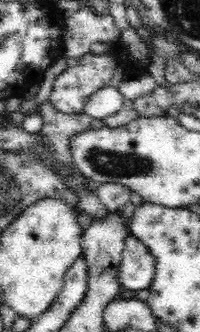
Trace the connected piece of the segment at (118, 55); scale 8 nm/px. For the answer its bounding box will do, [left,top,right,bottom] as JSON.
[48,42,148,113]

